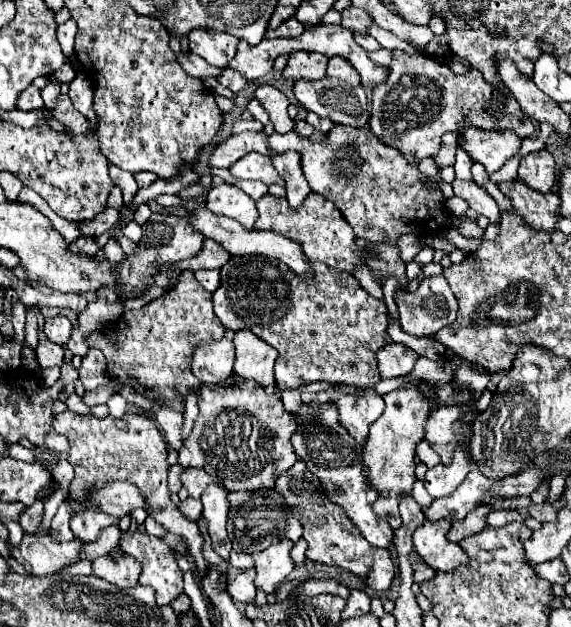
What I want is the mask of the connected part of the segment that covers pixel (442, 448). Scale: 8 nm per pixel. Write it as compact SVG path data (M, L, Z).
M441 405L433 409L427 421L425 429L425 441L431 445L431 449L441 457L443 463L449 463L453 457L453 451L457 447L459 437L453 433L453 423L467 411L467 405Z

